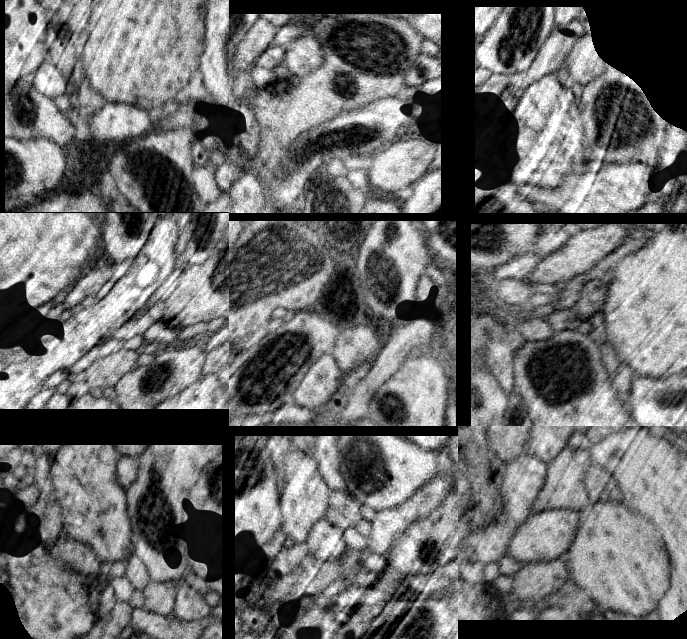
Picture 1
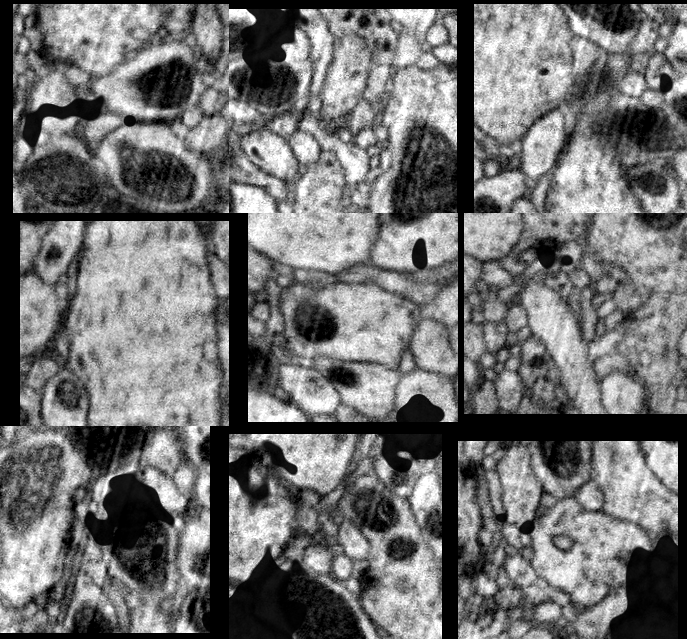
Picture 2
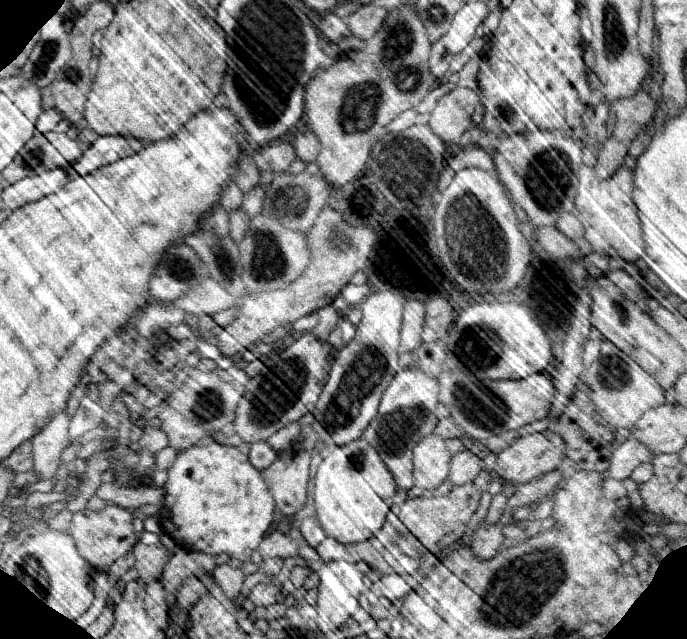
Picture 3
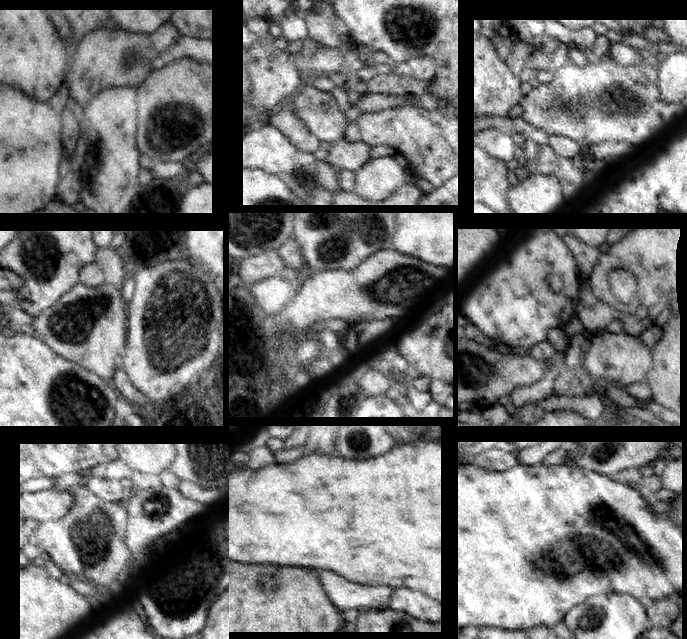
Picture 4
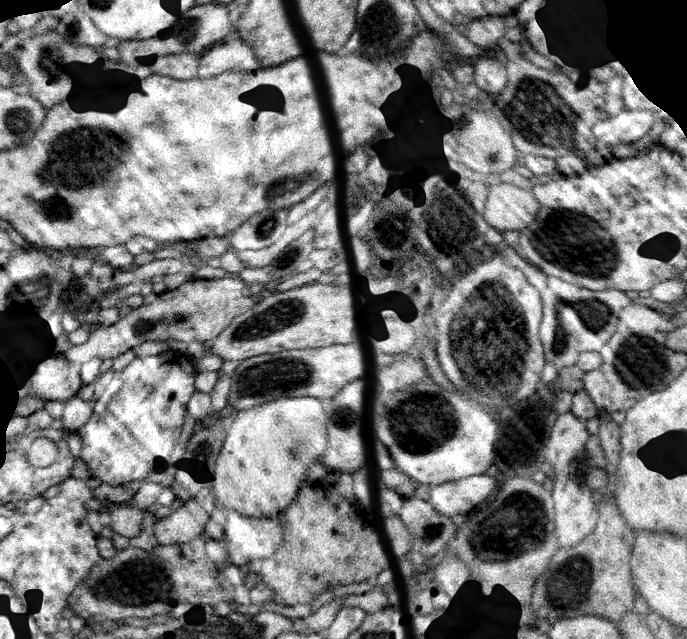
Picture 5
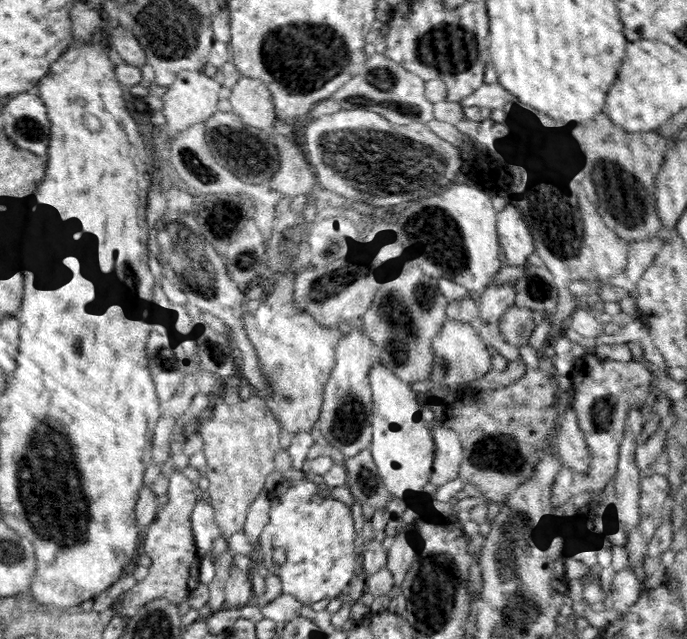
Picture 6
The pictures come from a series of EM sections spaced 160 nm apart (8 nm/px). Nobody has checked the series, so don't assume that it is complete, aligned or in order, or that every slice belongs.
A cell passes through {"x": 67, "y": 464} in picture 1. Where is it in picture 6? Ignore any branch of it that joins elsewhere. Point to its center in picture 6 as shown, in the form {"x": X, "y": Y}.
{"x": 320, "y": 559}

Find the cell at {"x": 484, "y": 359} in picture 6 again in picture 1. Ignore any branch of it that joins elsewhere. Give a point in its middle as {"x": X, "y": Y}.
{"x": 304, "y": 492}

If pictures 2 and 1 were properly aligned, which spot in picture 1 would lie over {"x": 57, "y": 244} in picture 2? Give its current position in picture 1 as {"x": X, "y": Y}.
{"x": 22, "y": 167}

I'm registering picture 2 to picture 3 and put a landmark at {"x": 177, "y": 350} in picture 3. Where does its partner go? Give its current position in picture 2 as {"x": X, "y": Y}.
{"x": 466, "y": 468}

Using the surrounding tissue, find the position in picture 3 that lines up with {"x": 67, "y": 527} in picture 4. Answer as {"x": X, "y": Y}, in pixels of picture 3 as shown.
{"x": 457, "y": 8}

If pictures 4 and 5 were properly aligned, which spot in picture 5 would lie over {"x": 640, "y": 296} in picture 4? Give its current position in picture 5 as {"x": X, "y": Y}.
{"x": 24, "y": 446}

